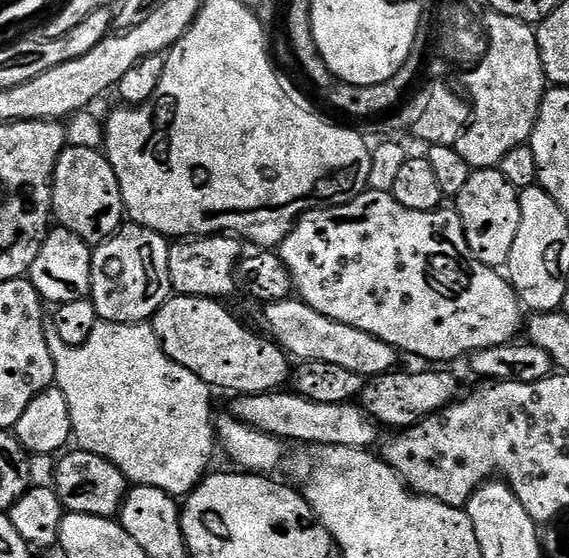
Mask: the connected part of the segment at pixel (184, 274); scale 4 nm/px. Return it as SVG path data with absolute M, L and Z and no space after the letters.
M200 236L195 240L176 240L171 243L168 247L170 252L170 284L172 285L173 291L176 294L189 294L195 298L214 298L217 300L228 300L228 297L232 293L237 293L238 283L237 283L237 267L240 265L242 259L242 252L240 252L240 246L242 247L241 239L235 236Z

